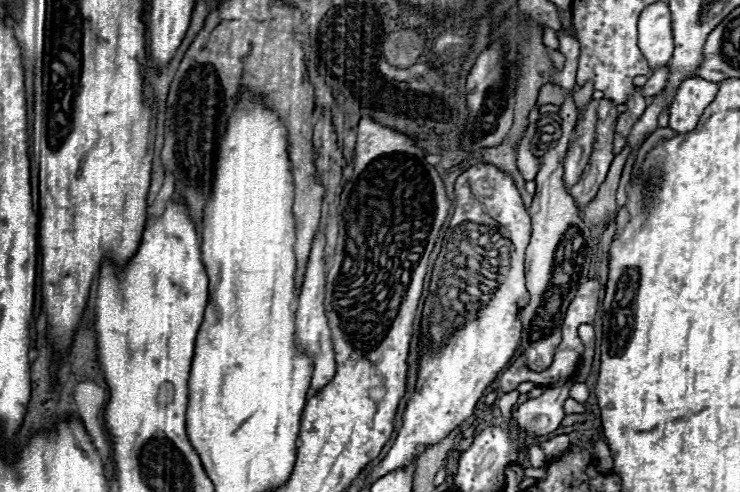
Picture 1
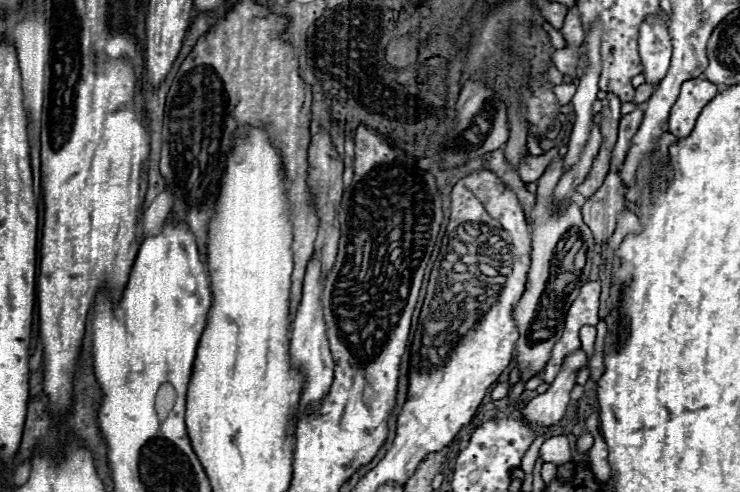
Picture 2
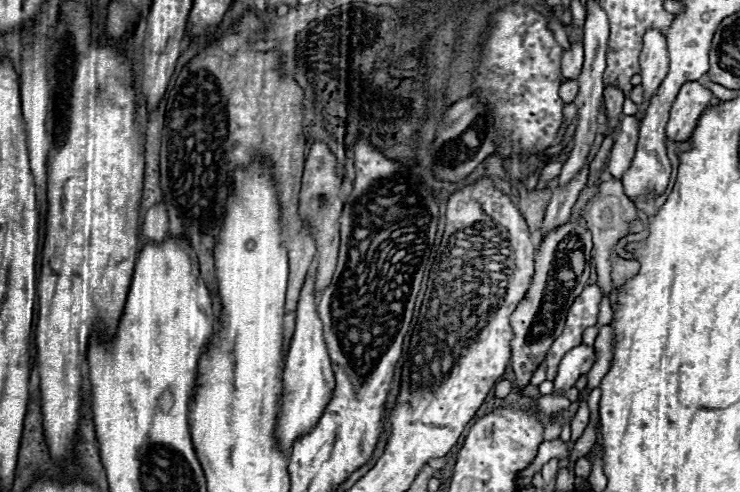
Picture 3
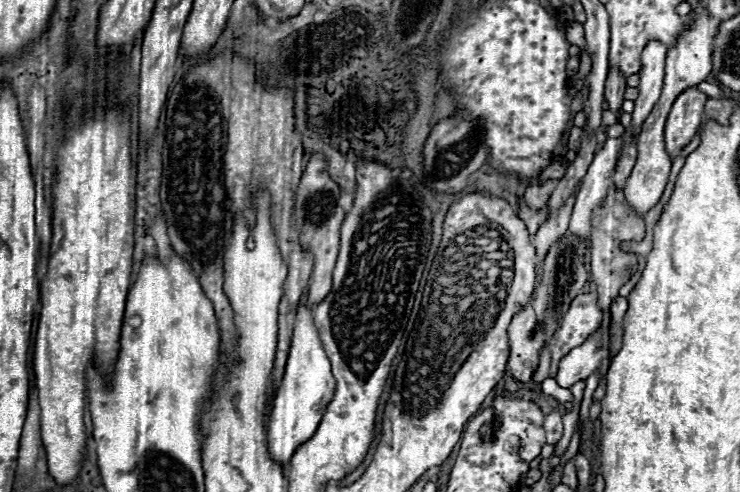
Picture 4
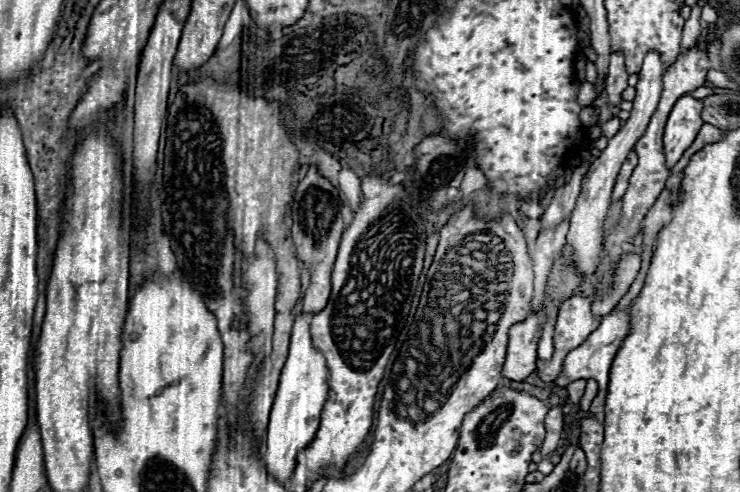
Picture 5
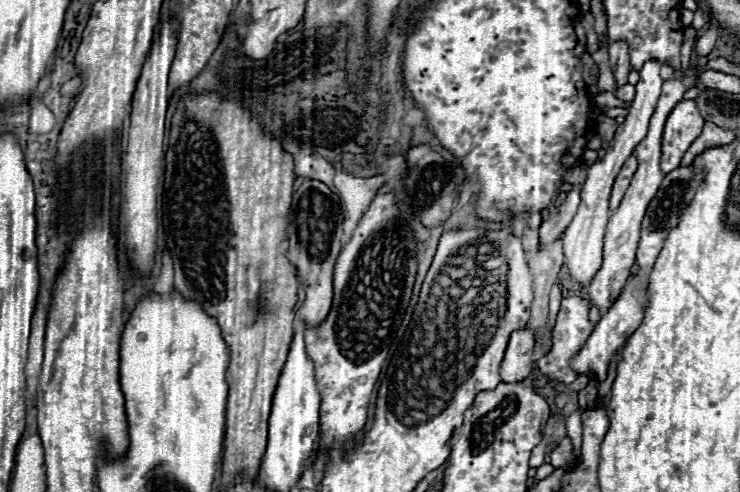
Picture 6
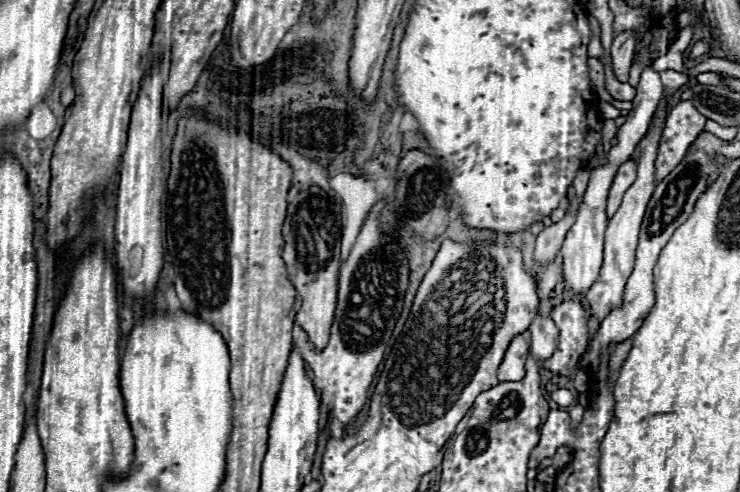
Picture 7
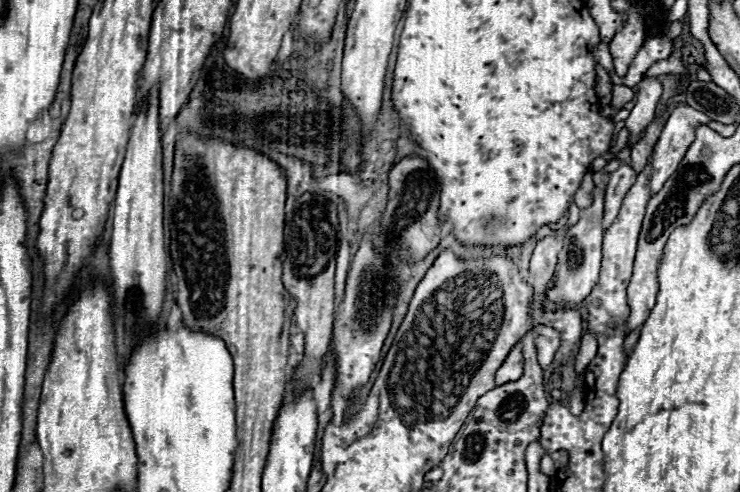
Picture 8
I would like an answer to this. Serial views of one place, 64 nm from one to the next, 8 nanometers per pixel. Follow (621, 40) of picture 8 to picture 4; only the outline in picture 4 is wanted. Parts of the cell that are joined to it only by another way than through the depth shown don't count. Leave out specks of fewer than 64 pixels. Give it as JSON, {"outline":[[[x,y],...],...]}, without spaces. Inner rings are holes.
{"outline":[[[610,72],[606,80],[606,92],[604,98],[608,102],[608,110],[618,112],[622,102],[624,102],[624,90],[626,90],[626,80],[618,72]]]}

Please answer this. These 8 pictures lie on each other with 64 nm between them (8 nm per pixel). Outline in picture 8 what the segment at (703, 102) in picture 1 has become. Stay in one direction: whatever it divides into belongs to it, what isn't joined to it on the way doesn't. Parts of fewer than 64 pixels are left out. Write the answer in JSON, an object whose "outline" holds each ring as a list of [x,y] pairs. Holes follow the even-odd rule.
{"outline":[[[682,104],[672,110],[652,156],[652,176],[650,176],[652,194],[656,194],[662,188],[662,182],[666,182],[670,174],[674,174],[690,142],[694,142],[696,128],[708,122],[710,118],[706,118],[706,114],[694,110],[688,104]]]}

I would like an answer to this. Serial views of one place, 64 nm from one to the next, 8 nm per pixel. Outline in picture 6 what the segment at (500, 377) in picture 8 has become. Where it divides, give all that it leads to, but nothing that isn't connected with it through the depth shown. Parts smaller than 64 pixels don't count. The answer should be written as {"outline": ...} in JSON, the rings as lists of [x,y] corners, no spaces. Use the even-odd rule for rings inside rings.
{"outline":[[[530,326],[514,330],[510,334],[510,342],[508,342],[506,356],[500,370],[502,382],[520,382],[532,372],[534,344],[536,344],[536,336]]]}

